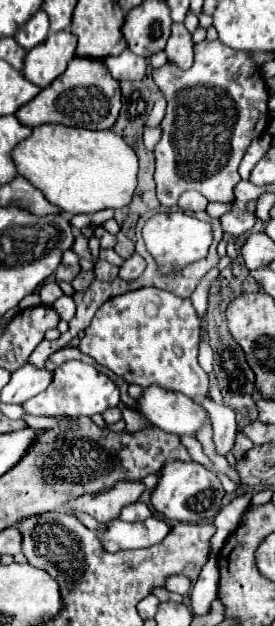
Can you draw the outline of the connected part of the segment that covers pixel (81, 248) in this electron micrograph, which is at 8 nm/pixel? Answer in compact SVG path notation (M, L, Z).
M78 233L76 235L76 239L74 239L74 253L78 255L78 257L84 257L84 259L90 259L90 251L88 251L88 239L82 235L82 233Z

